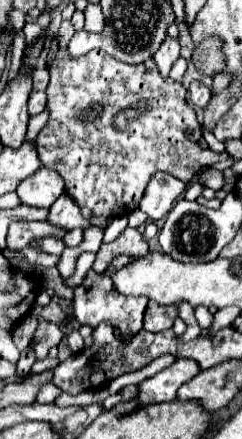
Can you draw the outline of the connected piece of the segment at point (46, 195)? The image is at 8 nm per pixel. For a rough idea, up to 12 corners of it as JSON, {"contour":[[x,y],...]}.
{"contour":[[39,168],[17,188],[21,204],[49,208],[63,179]]}

